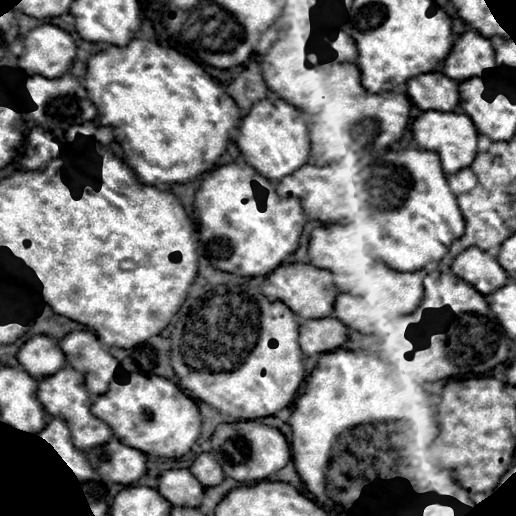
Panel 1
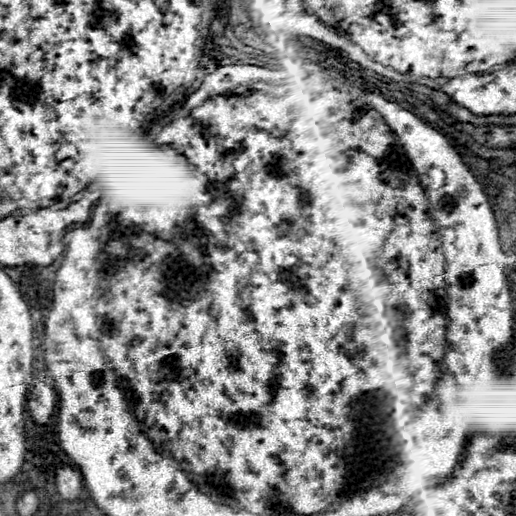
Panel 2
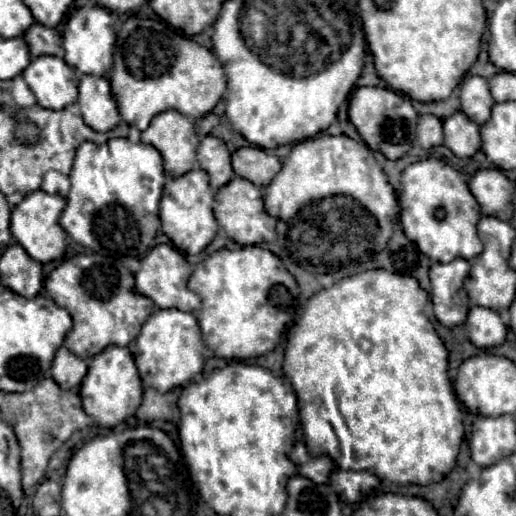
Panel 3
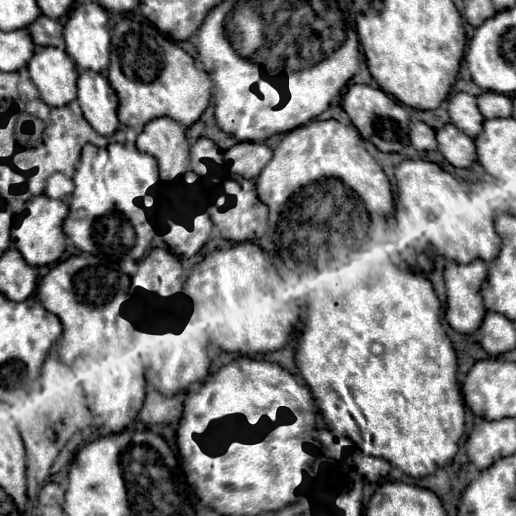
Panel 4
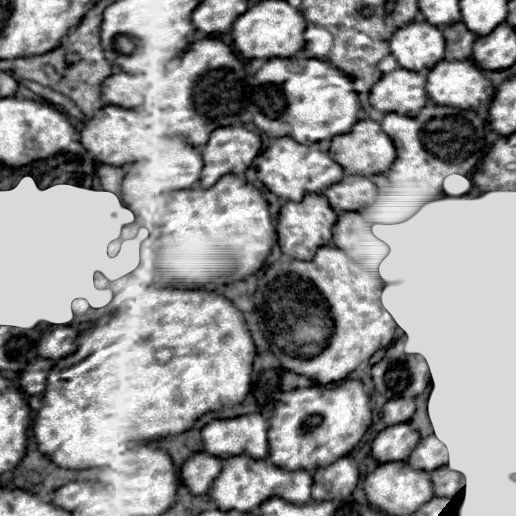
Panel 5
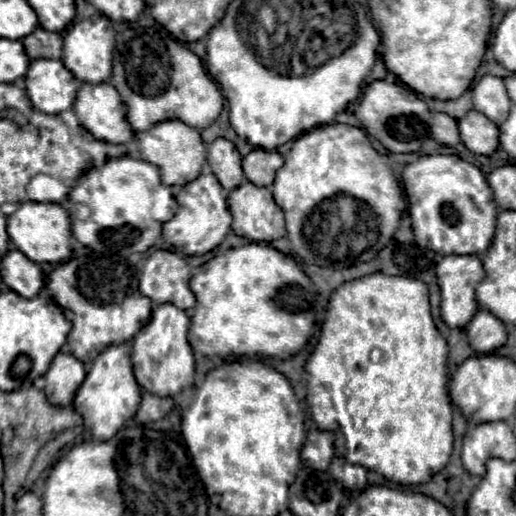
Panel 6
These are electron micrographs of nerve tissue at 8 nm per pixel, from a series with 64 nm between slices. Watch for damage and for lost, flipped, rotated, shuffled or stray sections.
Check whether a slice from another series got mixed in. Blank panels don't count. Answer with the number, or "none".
2

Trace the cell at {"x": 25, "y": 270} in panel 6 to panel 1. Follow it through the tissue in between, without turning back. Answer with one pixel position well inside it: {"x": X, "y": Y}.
{"x": 434, "y": 90}

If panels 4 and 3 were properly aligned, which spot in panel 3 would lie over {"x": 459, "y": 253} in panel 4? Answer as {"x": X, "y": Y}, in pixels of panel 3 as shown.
{"x": 442, "y": 253}

